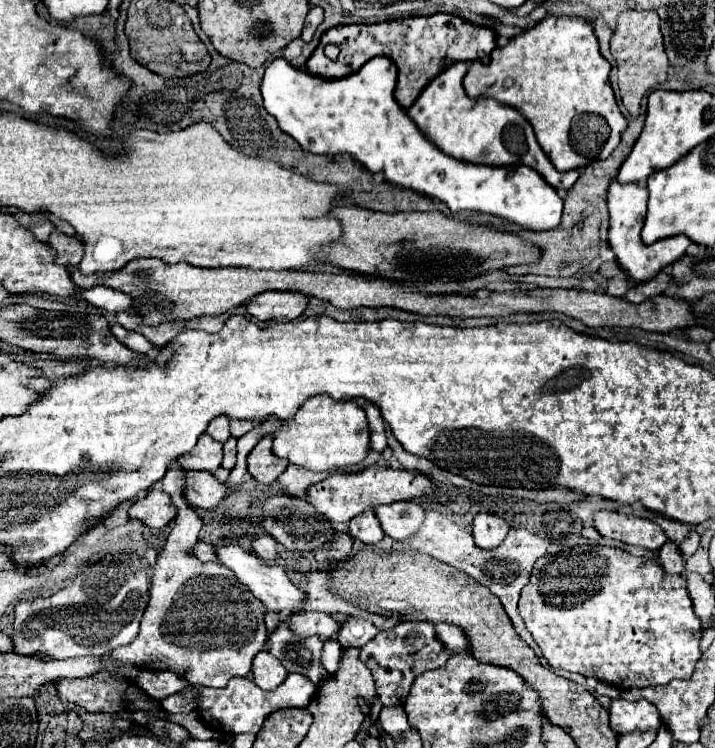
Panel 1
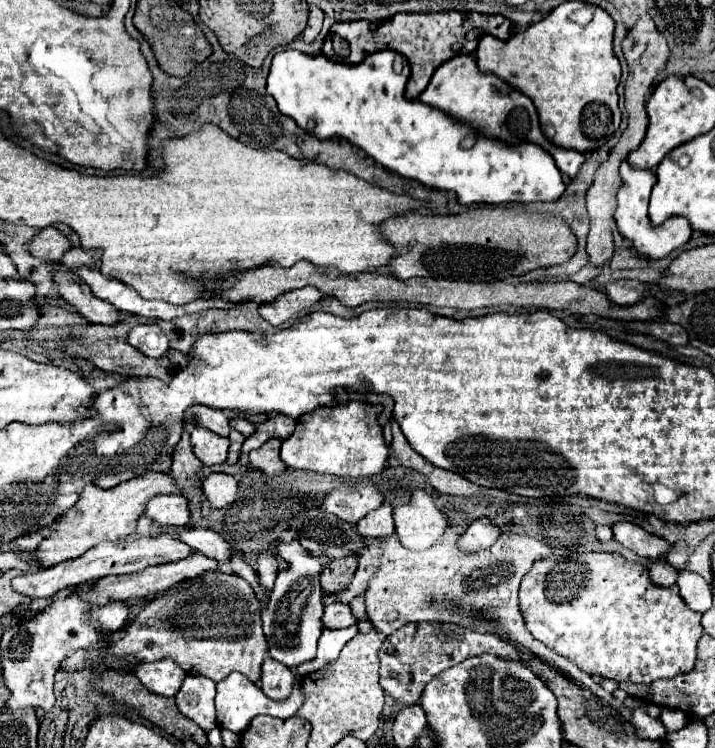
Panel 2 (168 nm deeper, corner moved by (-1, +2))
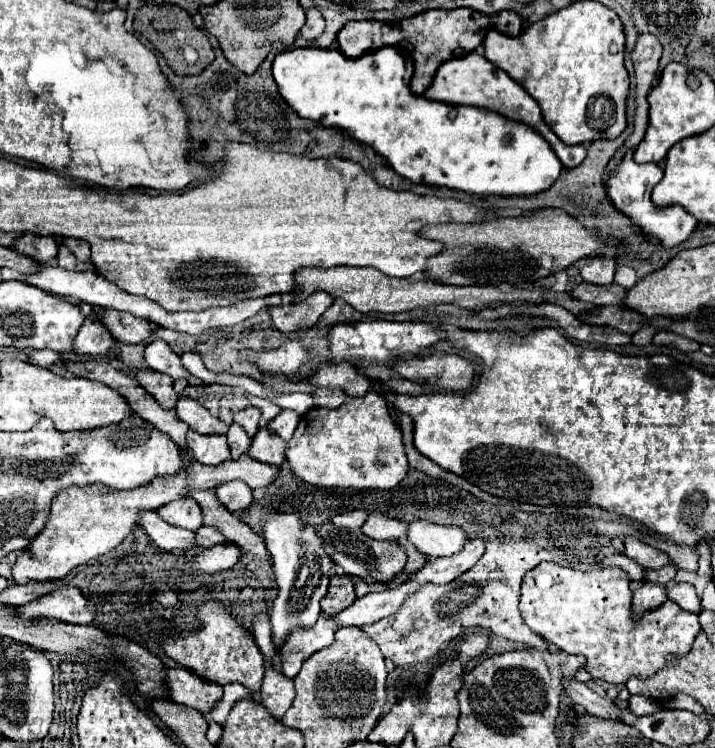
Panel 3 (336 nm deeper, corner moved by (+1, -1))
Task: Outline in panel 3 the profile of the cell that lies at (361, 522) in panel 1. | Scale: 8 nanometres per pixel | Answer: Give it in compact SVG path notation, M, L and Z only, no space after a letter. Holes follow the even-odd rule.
M371 512L367 522L363 524L363 534L373 540L399 540L407 534L407 524L395 518L389 518L381 512Z

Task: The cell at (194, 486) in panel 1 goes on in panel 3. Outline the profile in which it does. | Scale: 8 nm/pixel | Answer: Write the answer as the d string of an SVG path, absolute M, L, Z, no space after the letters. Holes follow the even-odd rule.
M239 480L225 482L215 492L217 492L217 498L221 500L221 504L225 504L225 508L229 508L229 512L243 510L253 502L251 488L245 482L239 482Z

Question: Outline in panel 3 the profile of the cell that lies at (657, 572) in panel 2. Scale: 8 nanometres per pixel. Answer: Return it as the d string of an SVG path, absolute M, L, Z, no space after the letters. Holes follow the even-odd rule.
M643 580L637 590L633 592L633 612L639 618L643 612L653 610L657 606L661 606L667 596L665 596L667 588L663 584L649 584L647 580Z

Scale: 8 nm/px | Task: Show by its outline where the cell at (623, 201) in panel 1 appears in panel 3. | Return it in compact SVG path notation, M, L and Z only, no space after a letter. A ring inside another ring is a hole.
M627 152L621 164L617 166L617 172L607 180L607 194L615 204L615 208L623 212L645 236L653 236L663 248L673 248L689 238L689 234L697 226L697 220L693 220L693 216L689 216L681 206L667 206L667 208L653 206L651 190L661 178L663 170L657 164L637 164L633 162L633 152Z

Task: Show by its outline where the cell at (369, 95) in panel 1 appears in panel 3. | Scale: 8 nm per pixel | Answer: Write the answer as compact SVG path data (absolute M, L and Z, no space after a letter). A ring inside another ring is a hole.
M387 46L361 58L345 58L339 50L321 48L297 48L275 56L273 78L281 98L297 112L297 116L313 122L321 122L327 128L341 128L349 132L357 142L371 146L377 154L389 160L393 170L415 182L445 186L475 196L535 196L553 186L561 174L561 162L549 144L529 126L511 122L495 112L449 106L443 102L431 102L423 96L415 96L409 90L413 74L413 60L409 54L401 54Z

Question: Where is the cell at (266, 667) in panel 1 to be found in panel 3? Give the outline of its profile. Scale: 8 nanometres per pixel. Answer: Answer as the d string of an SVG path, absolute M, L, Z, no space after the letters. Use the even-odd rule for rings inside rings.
M269 666L267 672L265 672L263 686L261 686L259 694L261 694L261 704L277 720L281 720L281 716L289 710L289 706L291 706L291 702L295 698L293 680L287 678L281 670L275 670L273 666Z

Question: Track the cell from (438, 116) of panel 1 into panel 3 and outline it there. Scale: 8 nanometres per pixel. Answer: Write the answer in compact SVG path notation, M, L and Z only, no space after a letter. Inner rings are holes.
M471 52L467 56L461 58L453 58L447 60L445 64L441 64L441 68L437 70L437 76L433 78L433 84L425 90L423 94L429 100L435 102L445 102L445 104L453 104L453 106L477 106L477 108L487 108L487 110L495 110L501 116L505 116L507 120L515 120L521 124L529 124L533 130L537 130L537 134L541 134L549 146L553 148L553 152L557 154L557 158L561 160L561 164L565 168L575 168L583 162L585 158L585 146L583 144L575 144L575 146L567 146L563 144L543 122L541 118L541 108L539 104L515 82L509 78L509 74L505 74L503 70L497 72L497 68L485 60L485 56Z

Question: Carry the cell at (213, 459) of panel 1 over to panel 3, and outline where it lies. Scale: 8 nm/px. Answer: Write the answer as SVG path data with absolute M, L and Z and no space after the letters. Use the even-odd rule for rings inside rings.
M189 430L187 432L187 446L191 450L191 456L207 466L217 466L231 458L227 448L227 438L217 434L199 434Z

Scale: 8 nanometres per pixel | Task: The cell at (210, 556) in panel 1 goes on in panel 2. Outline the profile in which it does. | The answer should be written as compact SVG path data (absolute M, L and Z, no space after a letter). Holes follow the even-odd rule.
M159 535L159 537L153 537L153 539L119 539L119 541L103 541L99 545L95 545L93 549L89 549L85 555L77 557L77 559L69 559L69 561L63 561L55 567L49 567L49 569L39 569L37 573L29 575L29 573L23 573L19 577L15 577L11 581L13 589L17 593L23 593L25 597L29 599L47 599L51 595L55 595L57 591L61 589L67 589L67 587L79 587L81 583L91 583L91 581L97 581L109 573L135 573L135 571L143 571L145 567L151 567L151 565L161 565L161 563L171 563L171 561L177 561L179 557L187 557L187 553L191 553L189 545L183 545L179 539L173 539L171 535Z

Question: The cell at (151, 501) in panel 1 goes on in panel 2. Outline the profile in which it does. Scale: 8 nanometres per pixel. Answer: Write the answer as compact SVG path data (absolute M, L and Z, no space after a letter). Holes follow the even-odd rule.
M159 495L147 503L145 515L159 525L177 525L187 527L191 525L189 501L183 495Z

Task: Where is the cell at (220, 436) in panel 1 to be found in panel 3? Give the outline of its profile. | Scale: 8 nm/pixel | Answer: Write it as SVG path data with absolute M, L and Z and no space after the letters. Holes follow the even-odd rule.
M179 398L177 416L179 420L187 422L191 430L201 434L225 434L229 430L227 422L215 418L207 408L203 408L197 400L191 398Z

